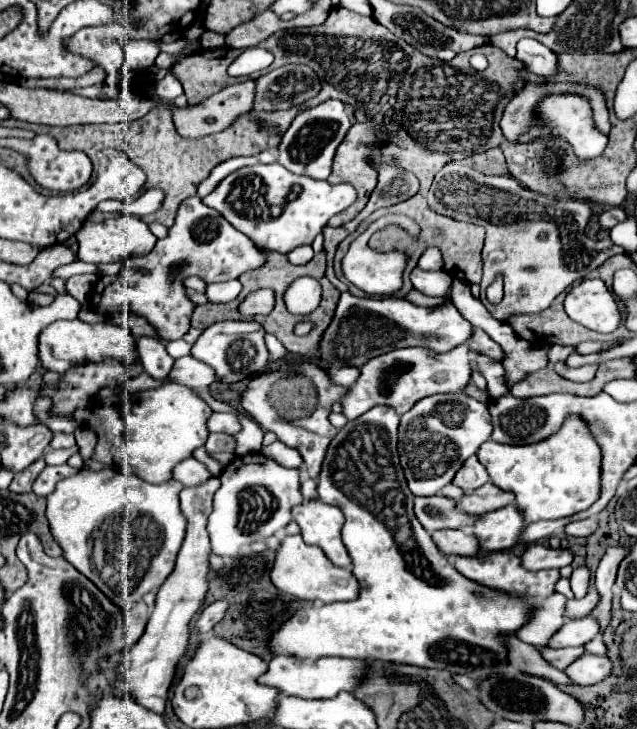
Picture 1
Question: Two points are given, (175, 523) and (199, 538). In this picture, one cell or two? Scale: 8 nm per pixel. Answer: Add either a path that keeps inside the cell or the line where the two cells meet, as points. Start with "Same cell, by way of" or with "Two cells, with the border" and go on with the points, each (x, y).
Two cells, with the border (177, 558), (181, 545), (184, 541), (187, 526), (186, 519), (185, 517), (183, 517), (183, 514), (180, 510), (179, 499), (179, 493), (184, 488)

